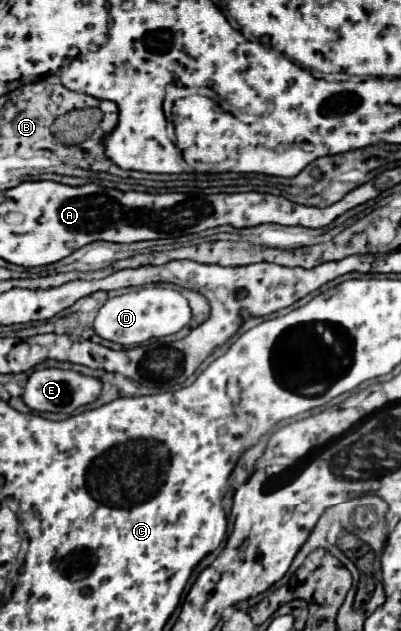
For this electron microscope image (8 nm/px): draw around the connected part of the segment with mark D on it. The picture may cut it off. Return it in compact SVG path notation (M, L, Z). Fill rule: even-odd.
M145 287L139 291L131 291L131 293L109 299L97 313L95 331L103 339L131 347L131 345L145 343L153 337L173 335L179 329L183 329L189 321L191 321L191 307L177 289Z

